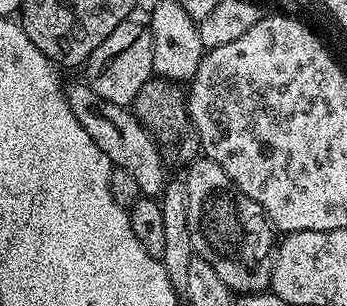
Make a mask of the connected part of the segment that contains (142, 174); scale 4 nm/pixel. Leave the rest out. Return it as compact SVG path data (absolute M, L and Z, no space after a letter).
M80 81L64 87L65 99L71 112L75 112L75 120L83 124L87 136L91 136L91 140L95 140L95 144L103 148L103 152L116 169L127 172L133 177L135 184L139 184L142 195L160 195L167 185L167 177L165 178L167 167L162 159L161 151L157 148L157 143L141 127L141 122L133 115L132 109L119 104L111 104L111 100L103 100L99 92L89 87L88 81Z

